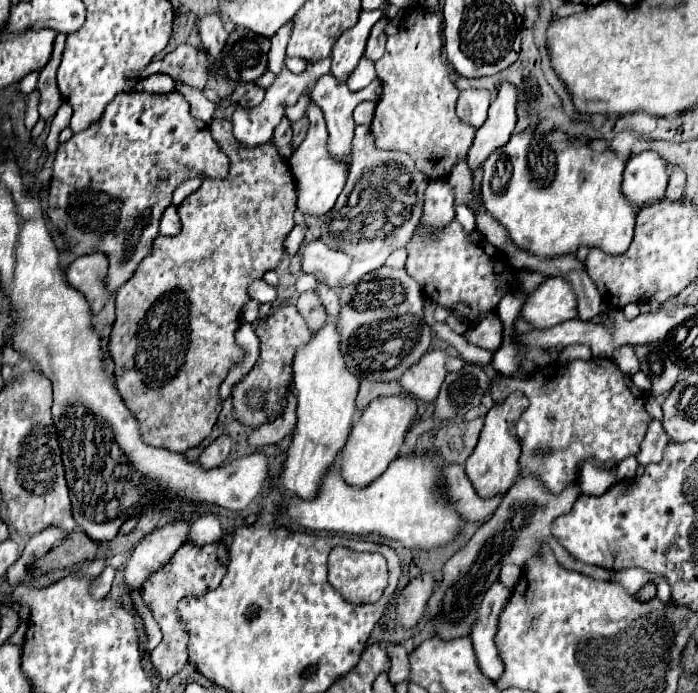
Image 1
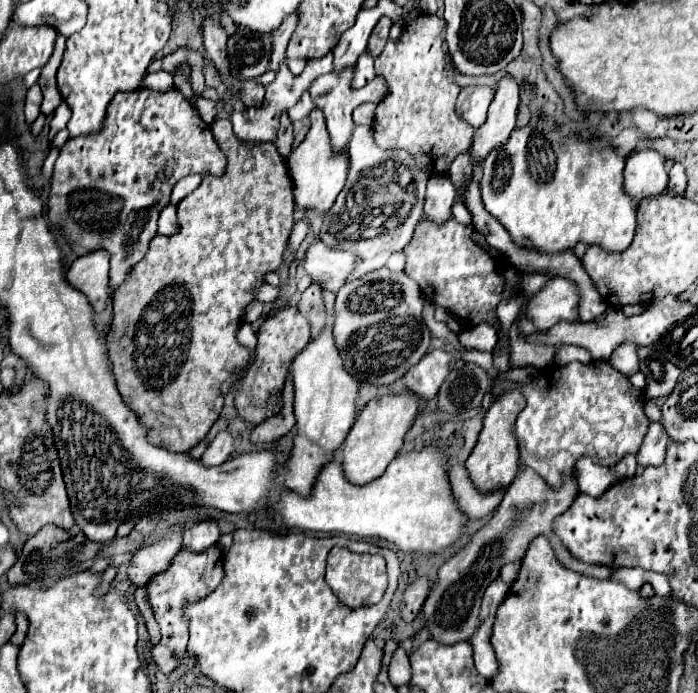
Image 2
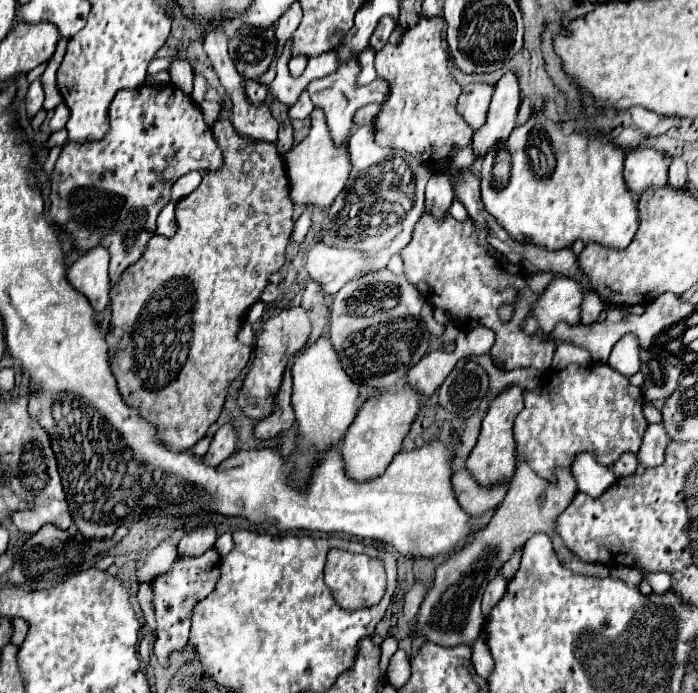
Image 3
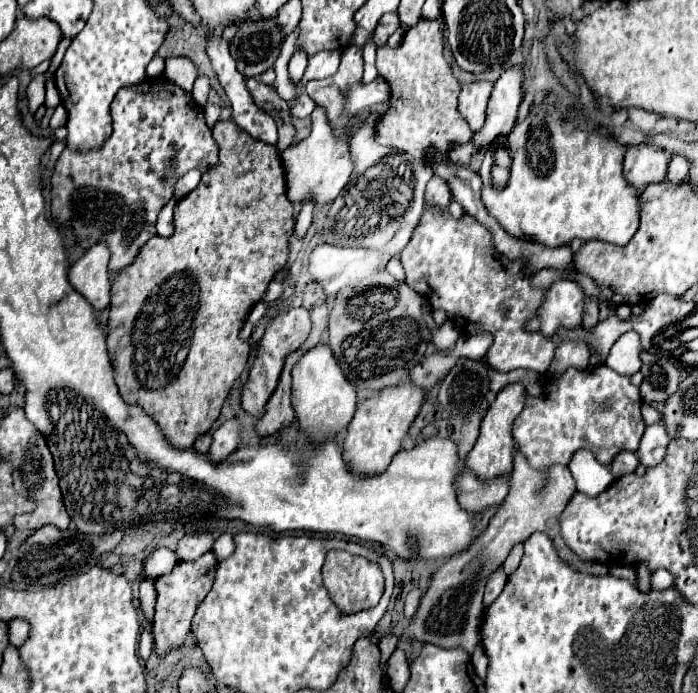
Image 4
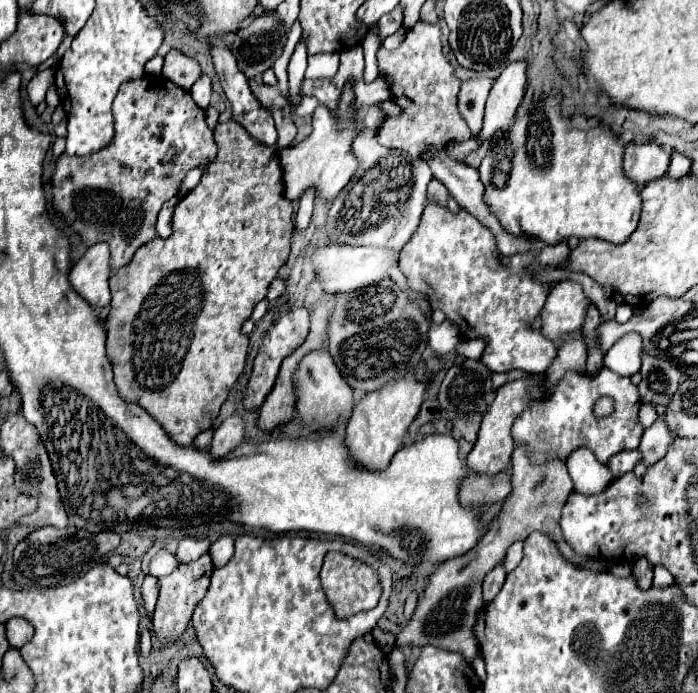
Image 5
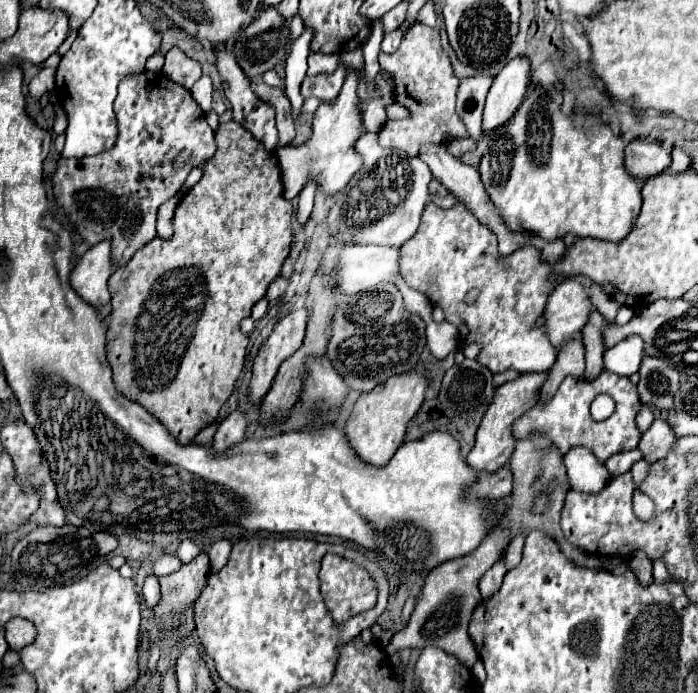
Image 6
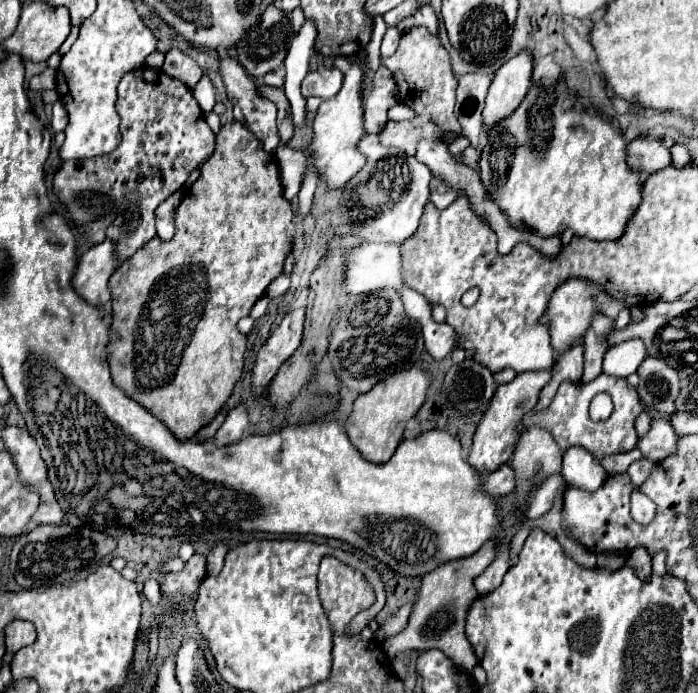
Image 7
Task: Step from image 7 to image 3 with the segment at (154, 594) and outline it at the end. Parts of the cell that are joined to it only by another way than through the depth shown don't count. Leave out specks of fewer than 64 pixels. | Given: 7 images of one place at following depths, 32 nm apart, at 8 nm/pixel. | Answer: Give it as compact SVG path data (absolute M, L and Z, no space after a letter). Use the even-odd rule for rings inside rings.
M142 582L138 588L138 602L142 608L142 614L146 618L146 624L150 626L150 630L156 630L156 622L154 622L154 608L152 608L152 584L150 582Z

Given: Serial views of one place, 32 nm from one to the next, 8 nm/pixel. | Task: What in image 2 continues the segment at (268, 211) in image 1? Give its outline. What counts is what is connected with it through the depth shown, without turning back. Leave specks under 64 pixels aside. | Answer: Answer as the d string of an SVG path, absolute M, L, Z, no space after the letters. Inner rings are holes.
M216 120L212 124L212 134L214 134L214 140L218 142L218 146L222 148L222 152L226 154L226 160L228 160L224 176L208 176L206 174L202 178L202 184L176 206L180 230L174 236L168 236L168 238L154 236L146 256L128 272L126 280L112 292L114 318L112 318L110 332L106 336L106 340L108 340L108 356L110 356L110 362L112 362L112 372L116 376L118 392L122 394L126 406L132 408L138 414L138 418L146 424L148 438L152 440L152 444L162 444L166 450L172 450L172 452L188 452L190 448L194 448L200 440L204 440L210 426L220 416L222 404L224 404L224 394L220 392L222 384L230 376L240 372L240 368L244 368L248 364L248 360L250 360L250 350L244 348L242 344L238 344L238 340L236 340L236 332L244 322L244 308L254 300L256 290L260 288L260 284L264 284L264 276L268 272L274 272L284 262L284 250L288 246L288 236L290 236L292 226L294 226L294 220L292 220L292 212L294 212L292 180L288 176L286 160L278 154L276 146L272 142L252 144L252 142L240 140L232 130L230 120ZM120 310L122 310L122 324L124 324L122 342L120 342Z

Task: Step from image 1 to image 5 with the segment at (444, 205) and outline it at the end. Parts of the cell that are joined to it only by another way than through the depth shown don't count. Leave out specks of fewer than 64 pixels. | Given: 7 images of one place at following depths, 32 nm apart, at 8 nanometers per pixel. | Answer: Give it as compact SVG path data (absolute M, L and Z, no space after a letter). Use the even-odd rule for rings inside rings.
M434 178L434 180L428 184L428 196L430 196L432 202L440 202L440 204L444 204L446 198L448 198L450 194L448 194L448 190Z

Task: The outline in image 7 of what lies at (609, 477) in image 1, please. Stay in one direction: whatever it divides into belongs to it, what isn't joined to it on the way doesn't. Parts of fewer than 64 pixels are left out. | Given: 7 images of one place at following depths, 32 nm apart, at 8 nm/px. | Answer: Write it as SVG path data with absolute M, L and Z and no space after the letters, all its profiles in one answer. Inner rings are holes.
M572 446L564 452L560 474L566 480L566 484L578 486L588 492L598 490L608 476L606 470L594 460L594 456L580 446Z

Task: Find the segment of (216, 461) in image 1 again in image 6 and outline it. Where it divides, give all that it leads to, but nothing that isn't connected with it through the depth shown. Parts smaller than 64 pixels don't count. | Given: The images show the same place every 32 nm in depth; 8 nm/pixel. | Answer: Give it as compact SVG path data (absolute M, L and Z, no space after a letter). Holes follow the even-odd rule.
M234 410L228 414L228 418L220 424L220 428L214 434L214 448L216 450L226 450L238 442L242 442L244 432L246 432L246 416L242 410Z

